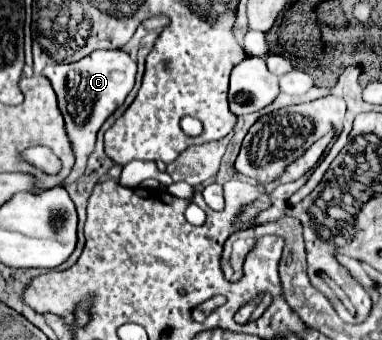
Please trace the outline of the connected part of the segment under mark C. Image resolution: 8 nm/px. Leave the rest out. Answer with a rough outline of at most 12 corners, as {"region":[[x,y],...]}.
{"region":[[121,49],[43,69],[85,173],[99,127],[135,85]]}

